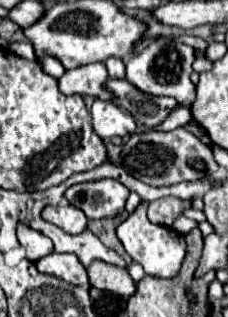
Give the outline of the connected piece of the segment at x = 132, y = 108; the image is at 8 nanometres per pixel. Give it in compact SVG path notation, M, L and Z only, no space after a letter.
M108 79L106 87L116 95L116 105L126 109L138 123L138 127L154 127L160 125L170 111L178 107L178 101L172 97L150 97L130 85L126 79L116 81Z

